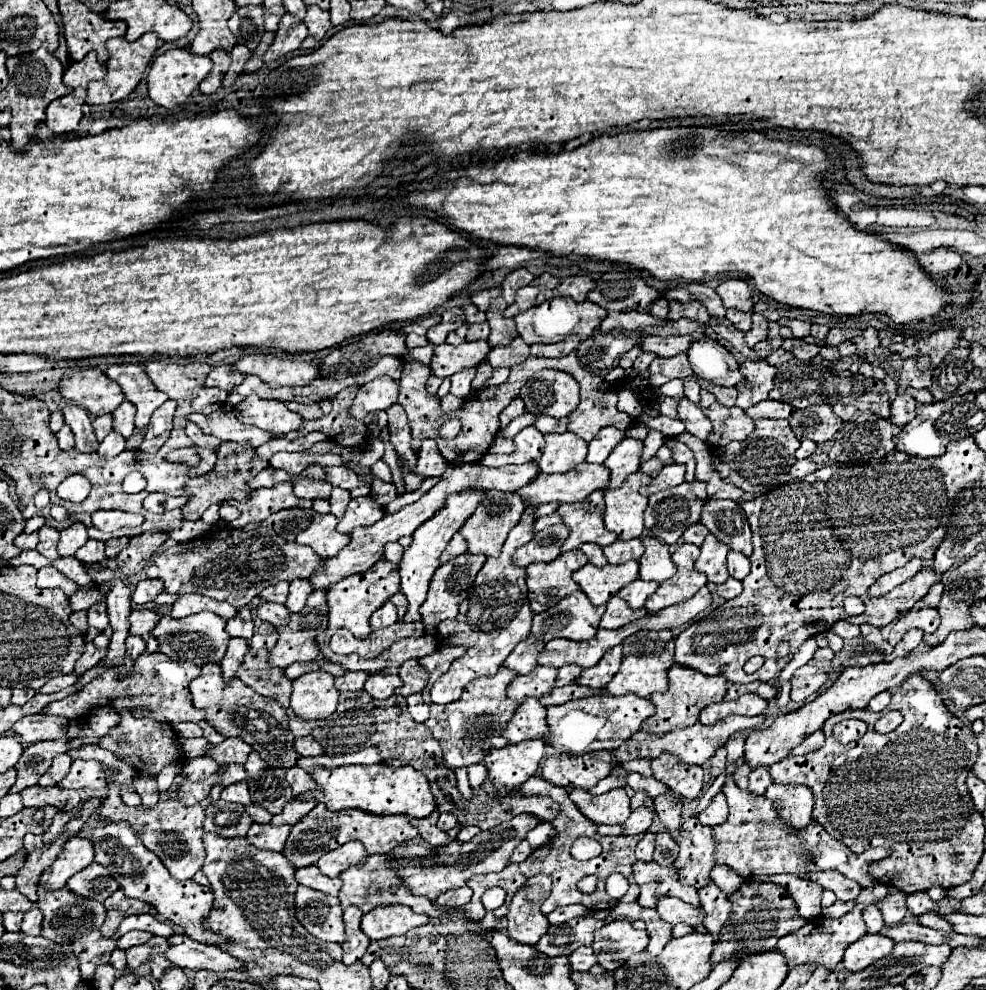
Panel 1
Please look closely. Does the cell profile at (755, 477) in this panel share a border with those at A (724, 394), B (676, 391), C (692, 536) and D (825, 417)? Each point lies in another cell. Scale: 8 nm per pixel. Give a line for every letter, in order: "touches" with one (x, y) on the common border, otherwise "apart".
A: apart
B: apart
C: apart
D: touches (792, 431)

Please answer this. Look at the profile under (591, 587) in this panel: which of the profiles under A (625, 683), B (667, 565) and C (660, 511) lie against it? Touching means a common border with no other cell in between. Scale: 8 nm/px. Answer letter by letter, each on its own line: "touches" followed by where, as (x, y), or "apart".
A: apart
B: touches (639, 568)
C: apart

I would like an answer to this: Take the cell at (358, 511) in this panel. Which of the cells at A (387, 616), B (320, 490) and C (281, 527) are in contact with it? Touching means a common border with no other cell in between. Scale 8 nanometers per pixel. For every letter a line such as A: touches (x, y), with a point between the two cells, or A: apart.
A: apart
B: apart
C: touches (338, 530)

